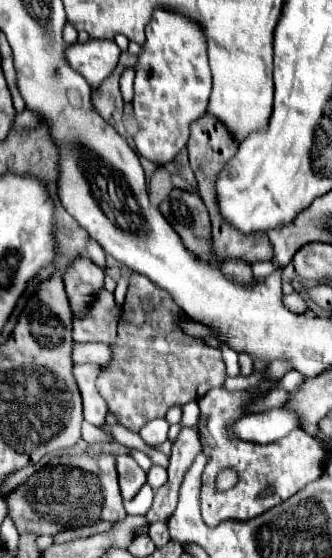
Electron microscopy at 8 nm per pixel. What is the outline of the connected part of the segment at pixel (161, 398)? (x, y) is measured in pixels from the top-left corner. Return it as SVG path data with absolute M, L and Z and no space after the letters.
M132 273L126 303L122 307L118 321L118 339L114 345L110 345L112 359L108 365L104 365L102 373L98 375L96 387L108 403L108 413L116 415L118 423L134 433L138 433L138 429L148 421L164 417L170 407L188 401L198 401L198 397L204 397L210 389L224 387L226 367L220 351L208 347L204 339L190 337L188 333L184 333L180 327L182 319L184 313L178 309L176 301L164 289L160 289L148 277Z

